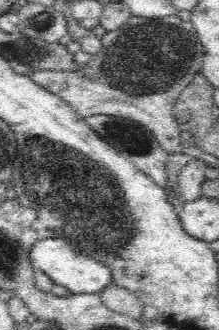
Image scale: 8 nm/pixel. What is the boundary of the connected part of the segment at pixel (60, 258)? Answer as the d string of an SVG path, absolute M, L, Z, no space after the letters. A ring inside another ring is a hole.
M45 238L35 240L29 252L29 261L33 270L39 270L53 281L53 284L59 284L67 288L72 294L90 295L101 292L103 288L111 282L111 271L97 260L85 258L73 250L67 242L60 238Z

